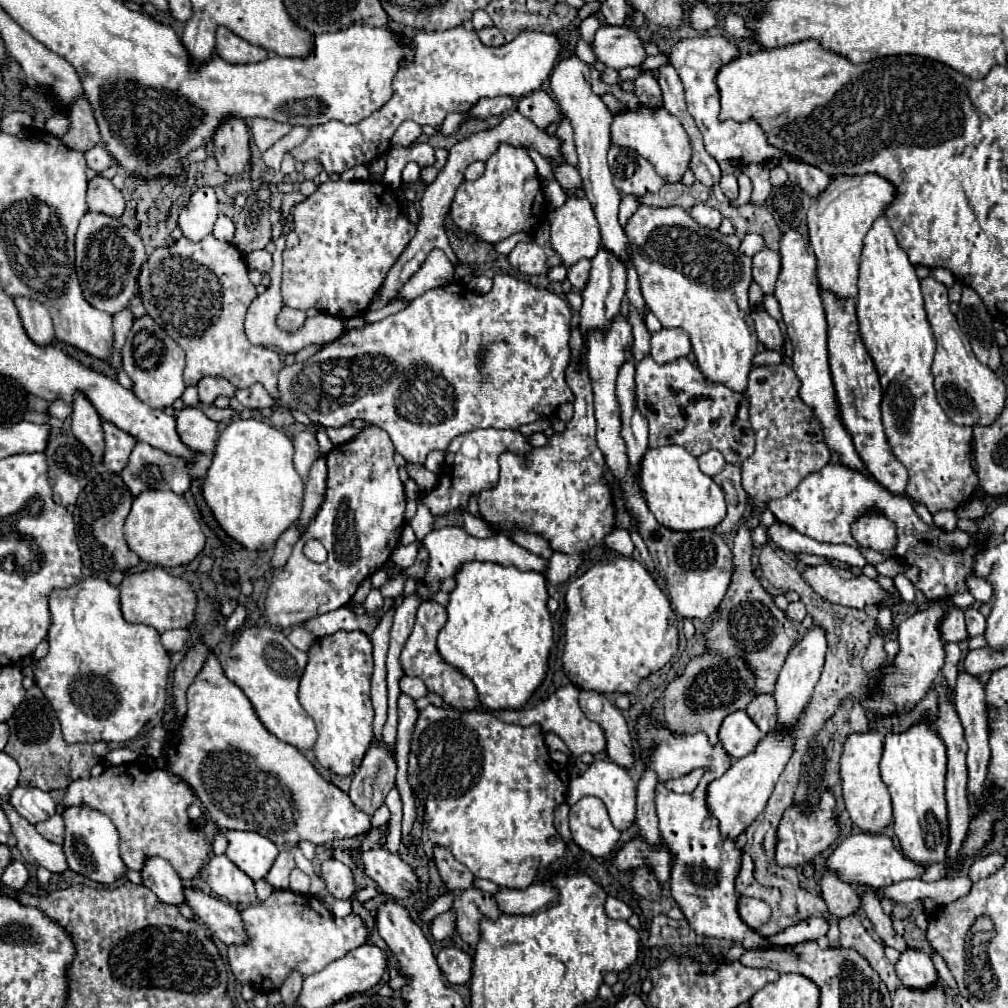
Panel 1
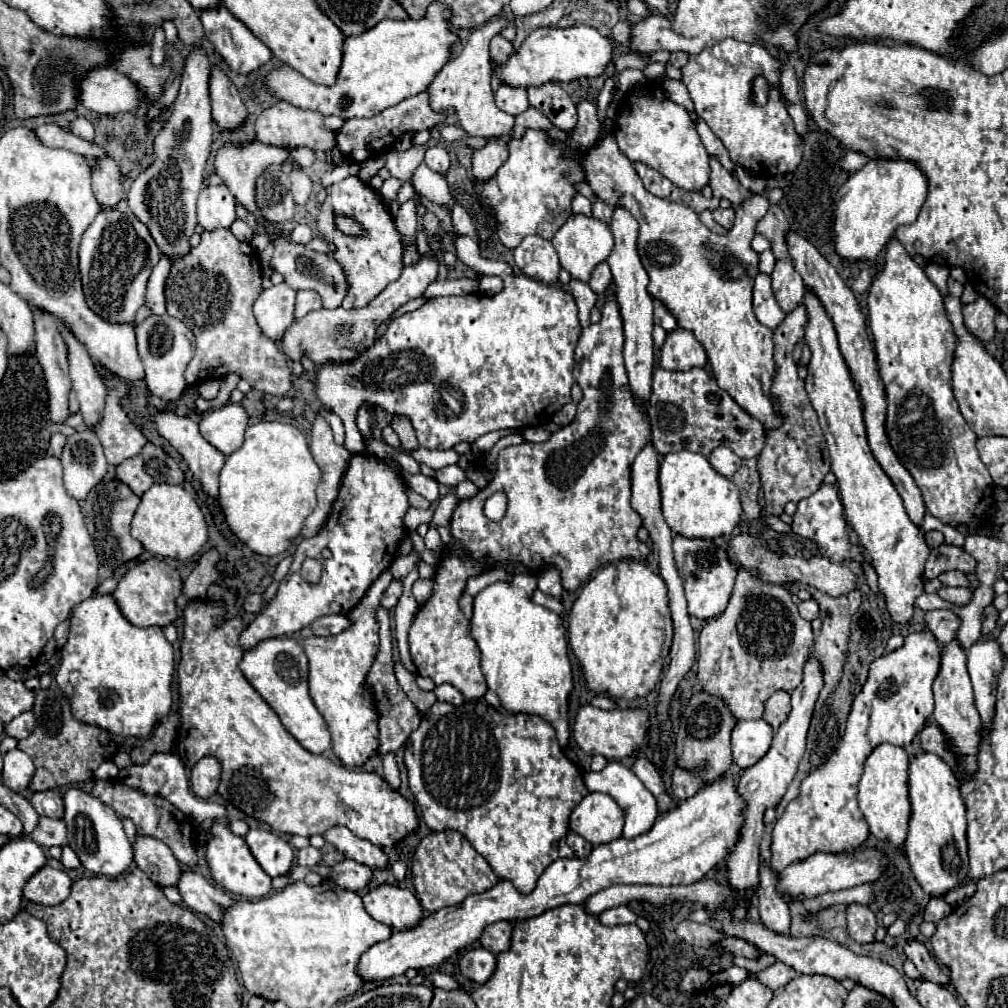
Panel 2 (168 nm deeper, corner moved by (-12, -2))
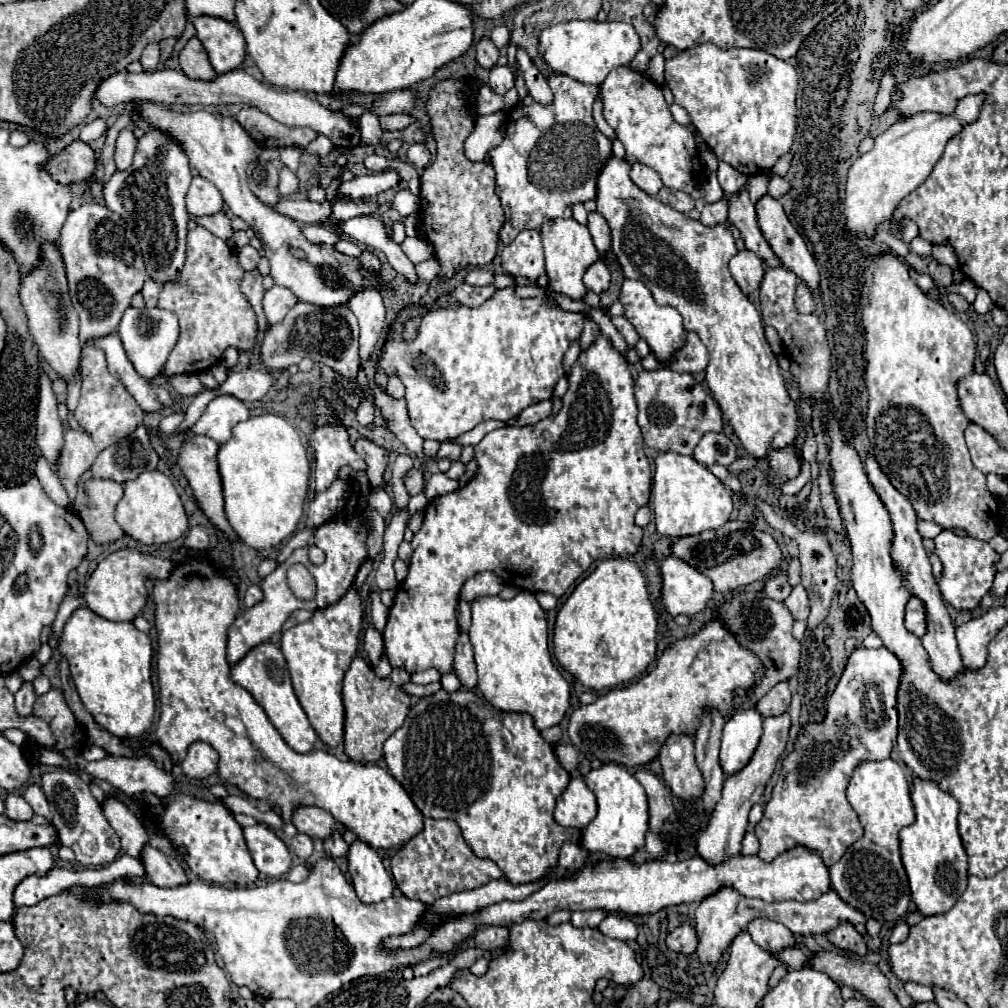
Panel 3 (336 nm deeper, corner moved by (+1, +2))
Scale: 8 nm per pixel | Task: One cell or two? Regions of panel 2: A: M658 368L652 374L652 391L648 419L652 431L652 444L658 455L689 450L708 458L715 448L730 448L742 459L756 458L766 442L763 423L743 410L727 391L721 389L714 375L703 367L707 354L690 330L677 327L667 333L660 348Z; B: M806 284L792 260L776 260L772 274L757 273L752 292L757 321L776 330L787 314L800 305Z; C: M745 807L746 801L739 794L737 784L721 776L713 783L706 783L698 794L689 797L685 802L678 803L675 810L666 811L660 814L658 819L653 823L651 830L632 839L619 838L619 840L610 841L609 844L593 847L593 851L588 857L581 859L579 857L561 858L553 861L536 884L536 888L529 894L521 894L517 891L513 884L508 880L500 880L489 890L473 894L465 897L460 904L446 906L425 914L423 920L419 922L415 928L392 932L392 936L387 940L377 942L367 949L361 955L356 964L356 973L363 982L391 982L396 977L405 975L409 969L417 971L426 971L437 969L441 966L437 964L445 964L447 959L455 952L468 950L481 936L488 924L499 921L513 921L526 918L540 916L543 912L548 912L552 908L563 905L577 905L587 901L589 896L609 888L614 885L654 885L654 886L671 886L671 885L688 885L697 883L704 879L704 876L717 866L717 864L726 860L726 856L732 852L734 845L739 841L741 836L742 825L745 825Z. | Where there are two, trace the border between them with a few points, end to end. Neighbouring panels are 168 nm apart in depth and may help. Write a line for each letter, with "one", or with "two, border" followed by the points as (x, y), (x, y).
A: two, border (660, 367), (672, 370), (686, 370), (695, 366), (702, 367)
B: two, border (770, 275), (770, 284), (774, 297), (786, 314)
C: one

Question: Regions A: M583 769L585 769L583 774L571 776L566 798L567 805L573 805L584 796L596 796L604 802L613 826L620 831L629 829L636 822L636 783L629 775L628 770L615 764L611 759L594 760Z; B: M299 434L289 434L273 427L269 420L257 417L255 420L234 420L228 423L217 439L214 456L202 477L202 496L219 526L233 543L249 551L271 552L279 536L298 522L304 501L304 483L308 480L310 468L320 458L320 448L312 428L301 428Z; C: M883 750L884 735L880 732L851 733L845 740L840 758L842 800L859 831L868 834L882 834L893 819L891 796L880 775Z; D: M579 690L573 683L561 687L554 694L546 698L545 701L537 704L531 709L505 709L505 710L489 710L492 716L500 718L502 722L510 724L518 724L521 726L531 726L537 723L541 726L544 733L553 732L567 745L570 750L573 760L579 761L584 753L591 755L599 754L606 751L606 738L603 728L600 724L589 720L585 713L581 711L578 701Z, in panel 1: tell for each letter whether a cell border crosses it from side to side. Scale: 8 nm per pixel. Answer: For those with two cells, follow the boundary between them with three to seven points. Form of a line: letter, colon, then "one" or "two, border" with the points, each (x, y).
A: one
B: two, border (292, 436), (292, 461), (294, 468), (304, 481)
C: one
D: one

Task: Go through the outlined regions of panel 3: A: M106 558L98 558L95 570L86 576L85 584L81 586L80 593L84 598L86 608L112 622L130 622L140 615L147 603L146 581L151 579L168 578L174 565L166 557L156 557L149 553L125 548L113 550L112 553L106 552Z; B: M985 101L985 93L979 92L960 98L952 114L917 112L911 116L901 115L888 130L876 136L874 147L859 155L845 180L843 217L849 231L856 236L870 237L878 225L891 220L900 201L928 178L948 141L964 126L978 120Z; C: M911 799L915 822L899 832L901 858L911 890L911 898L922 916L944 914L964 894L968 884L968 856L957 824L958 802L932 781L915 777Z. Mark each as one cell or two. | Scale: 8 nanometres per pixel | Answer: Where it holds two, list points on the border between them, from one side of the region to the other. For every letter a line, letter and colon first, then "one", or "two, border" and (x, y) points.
A: one
B: one
C: one

